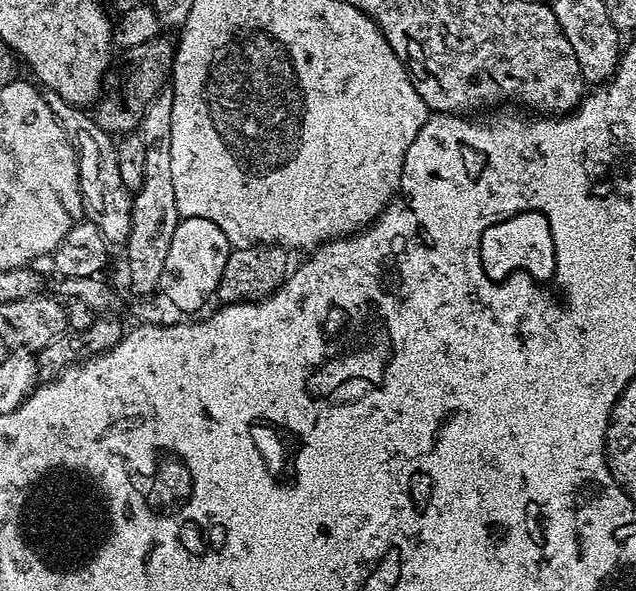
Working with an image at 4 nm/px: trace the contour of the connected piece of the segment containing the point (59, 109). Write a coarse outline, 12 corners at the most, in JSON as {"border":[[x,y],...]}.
{"border":[[59,93],[44,96],[77,153],[82,196],[107,244],[132,233],[134,196],[114,136]]}

